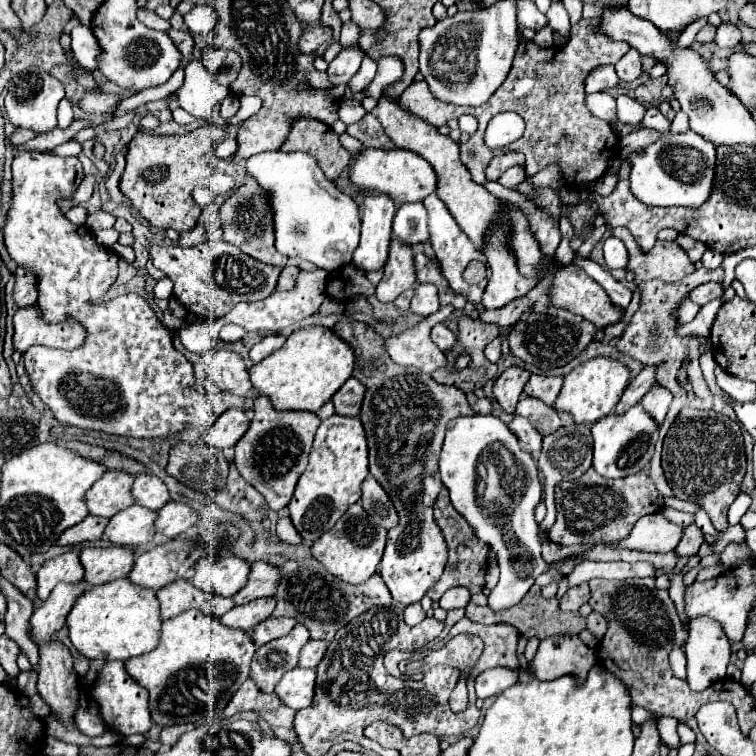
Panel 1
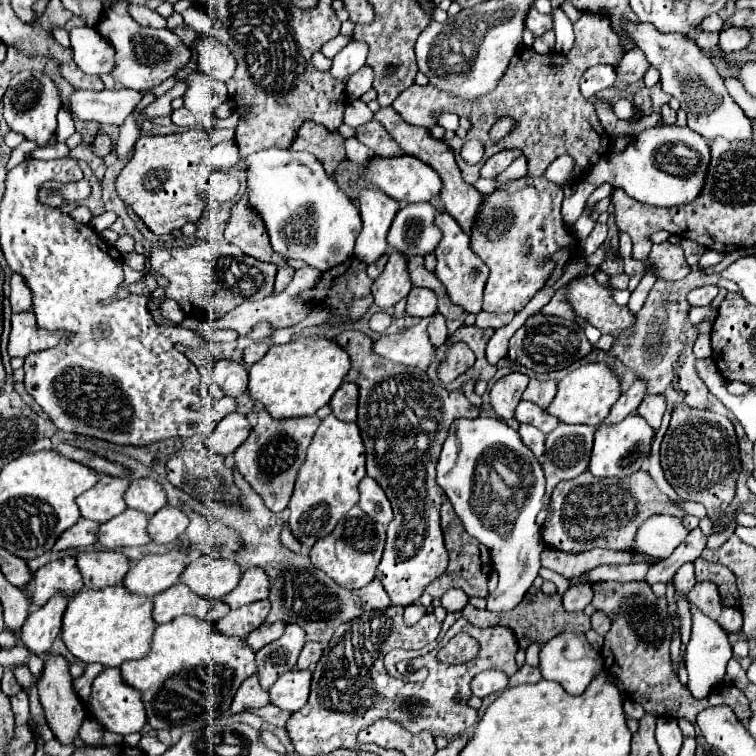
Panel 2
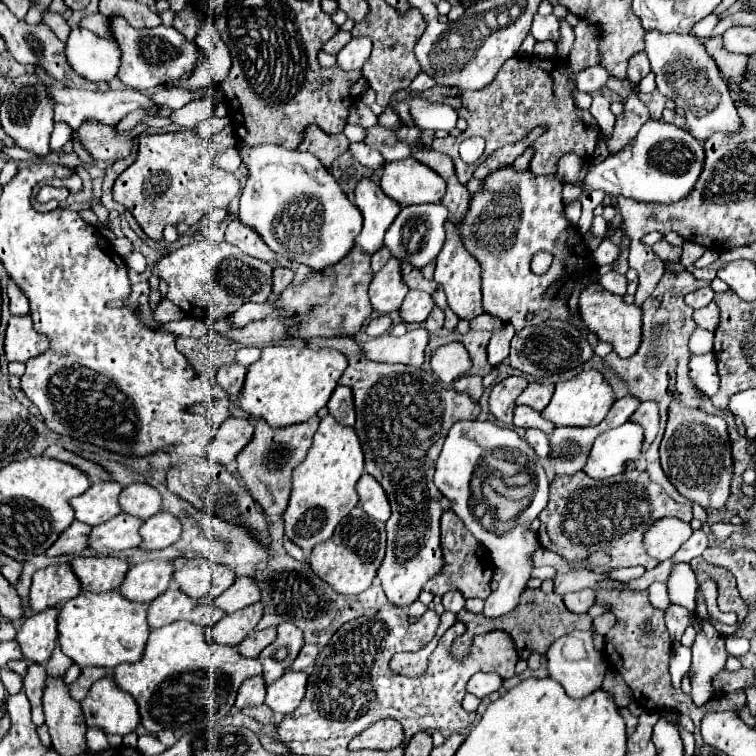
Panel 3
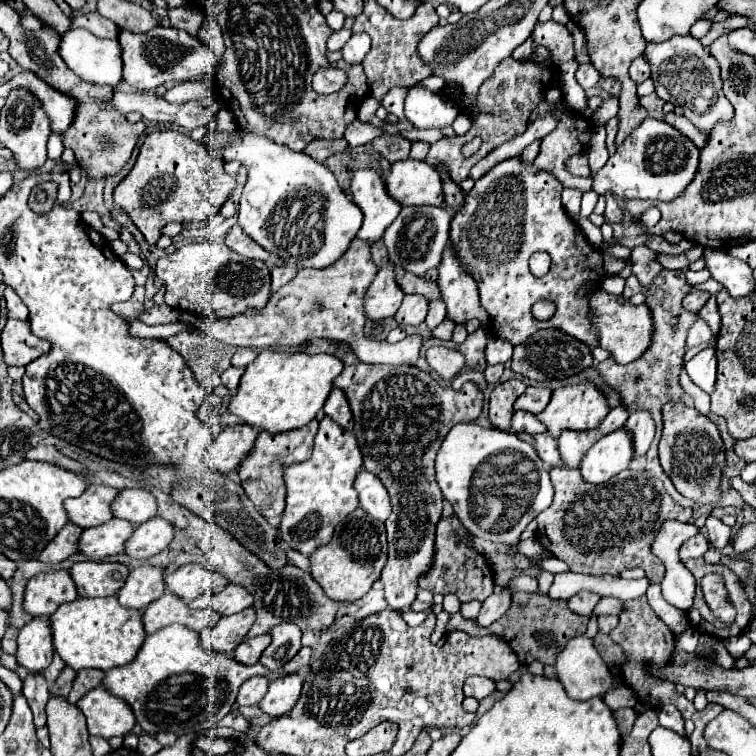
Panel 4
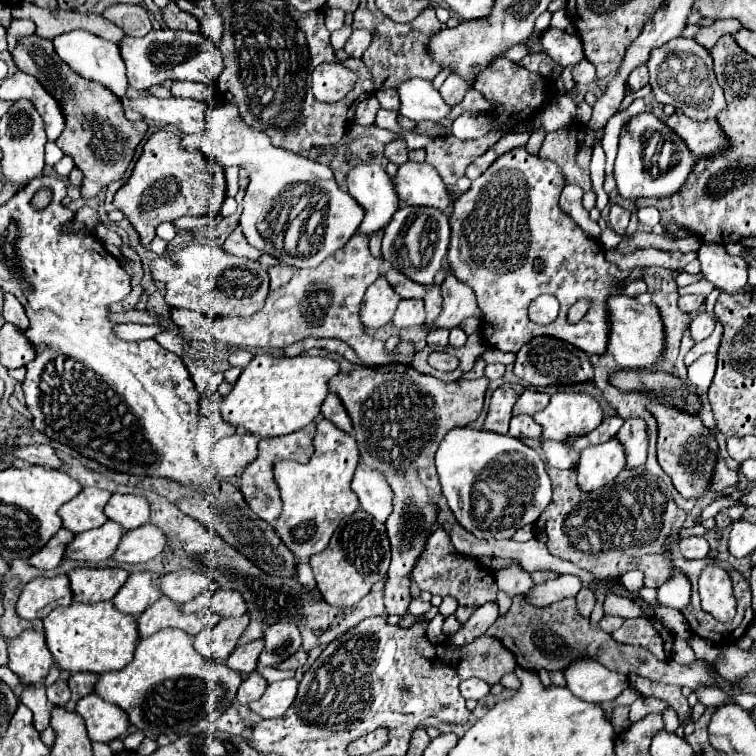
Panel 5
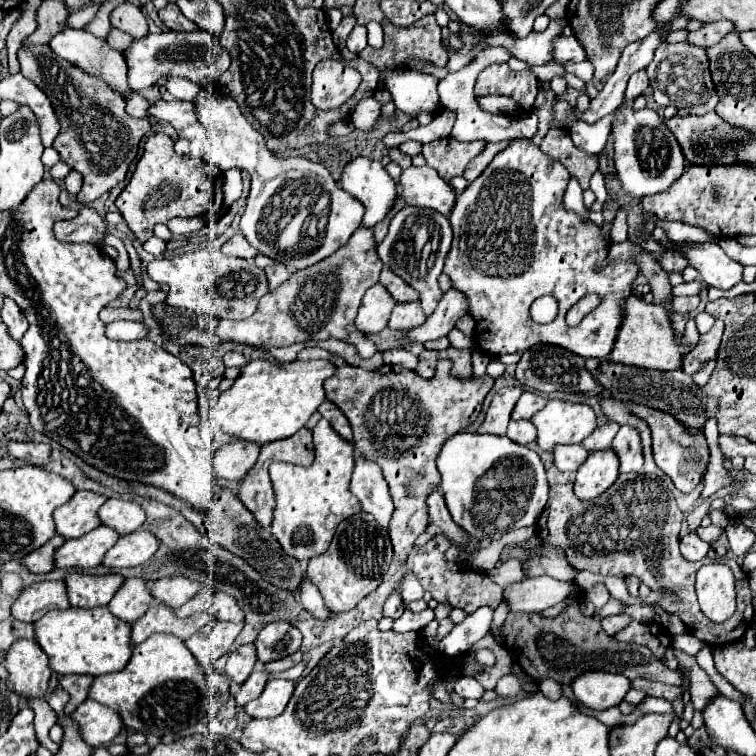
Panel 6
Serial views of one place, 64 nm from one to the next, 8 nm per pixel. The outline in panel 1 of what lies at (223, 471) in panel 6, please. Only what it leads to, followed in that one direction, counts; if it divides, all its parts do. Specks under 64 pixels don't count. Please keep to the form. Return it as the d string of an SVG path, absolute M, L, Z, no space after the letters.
M228 408L208 428L208 432L204 434L204 442L210 446L216 446L220 450L234 446L236 440L240 440L240 436L248 430L248 424L250 424L250 418L244 410Z

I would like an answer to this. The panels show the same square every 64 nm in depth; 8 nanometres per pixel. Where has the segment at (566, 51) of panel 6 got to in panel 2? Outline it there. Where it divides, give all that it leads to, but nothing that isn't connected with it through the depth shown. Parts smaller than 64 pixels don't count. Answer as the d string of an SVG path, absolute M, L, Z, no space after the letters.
M534 6L528 10L526 16L526 28L534 32L534 36L542 36L546 30L552 30L552 18L546 14L540 14Z

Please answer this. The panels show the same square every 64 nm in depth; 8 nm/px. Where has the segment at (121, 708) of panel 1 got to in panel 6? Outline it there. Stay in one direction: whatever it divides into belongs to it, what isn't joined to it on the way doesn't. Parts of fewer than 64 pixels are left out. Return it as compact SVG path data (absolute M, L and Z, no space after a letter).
M86 698L72 714L72 718L80 724L80 732L84 740L96 748L96 746L108 746L124 728L122 718L116 714L116 710Z

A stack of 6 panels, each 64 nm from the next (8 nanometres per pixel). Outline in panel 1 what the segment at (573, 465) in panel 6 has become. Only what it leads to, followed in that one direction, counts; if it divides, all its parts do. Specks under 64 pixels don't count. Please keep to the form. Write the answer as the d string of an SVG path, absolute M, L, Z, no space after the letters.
M514 414L514 418L512 418L512 422L508 424L508 428L510 428L512 434L520 440L522 448L526 448L526 450L532 452L532 454L538 454L538 452L540 452L542 436L540 436L540 432L536 432L536 428L534 428L528 420L524 420L524 416Z

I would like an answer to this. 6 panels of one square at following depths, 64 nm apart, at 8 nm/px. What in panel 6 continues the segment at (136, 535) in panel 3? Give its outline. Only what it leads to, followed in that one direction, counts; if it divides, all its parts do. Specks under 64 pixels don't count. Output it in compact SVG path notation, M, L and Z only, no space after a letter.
M100 526L80 538L68 540L58 552L56 552L56 568L90 568L90 566L98 566L106 552L112 548L112 544L116 544L118 540L118 532L114 532L114 528L108 526Z

